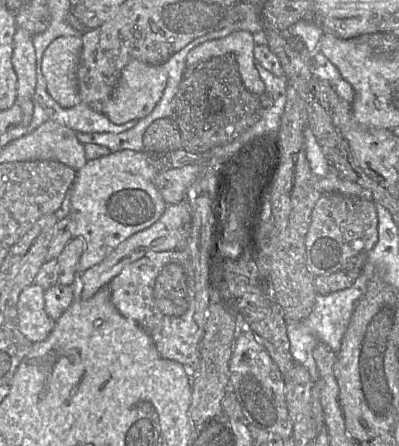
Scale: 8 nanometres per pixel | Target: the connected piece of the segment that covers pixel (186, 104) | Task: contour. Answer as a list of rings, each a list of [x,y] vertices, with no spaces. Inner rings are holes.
[[[232,54],[214,57],[185,72],[175,96],[172,119],[180,132],[182,148],[204,153],[224,146],[254,125],[273,104],[270,94],[254,94],[246,89]]]

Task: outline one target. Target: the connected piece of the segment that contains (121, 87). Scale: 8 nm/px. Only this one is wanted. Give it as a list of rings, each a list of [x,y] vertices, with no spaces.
[[[138,60],[131,61],[122,70],[116,87],[104,104],[103,114],[117,125],[146,117],[161,99],[167,80],[168,71],[164,64],[151,65]]]

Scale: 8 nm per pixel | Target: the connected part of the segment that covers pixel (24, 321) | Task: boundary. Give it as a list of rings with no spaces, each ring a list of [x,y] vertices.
[[[33,283],[20,293],[17,303],[19,329],[32,343],[44,341],[56,322],[46,314],[44,294],[45,290]]]

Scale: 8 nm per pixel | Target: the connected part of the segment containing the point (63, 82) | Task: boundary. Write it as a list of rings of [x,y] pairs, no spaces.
[[[81,36],[58,37],[46,48],[42,57],[47,91],[63,108],[82,102],[78,87],[78,63],[82,44]]]

